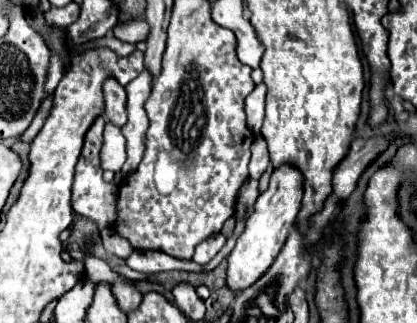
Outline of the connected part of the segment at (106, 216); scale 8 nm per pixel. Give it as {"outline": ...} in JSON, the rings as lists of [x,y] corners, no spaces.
{"outline":[[[98,119],[98,133],[90,133],[84,141],[82,155],[76,165],[76,177],[72,185],[72,211],[80,213],[92,221],[96,221],[98,229],[108,229],[116,221],[116,185],[110,185],[102,179],[102,169],[100,169],[100,139],[104,131],[104,119]]]}

